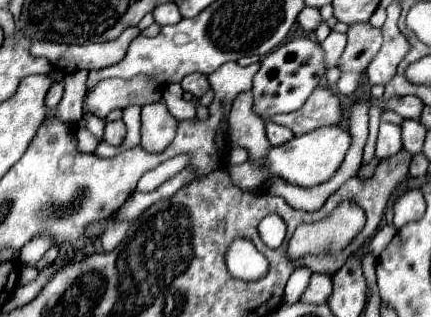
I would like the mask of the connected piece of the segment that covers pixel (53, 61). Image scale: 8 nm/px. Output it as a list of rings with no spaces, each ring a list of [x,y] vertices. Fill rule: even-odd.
[[[129,27],[121,32],[119,40],[111,42],[87,42],[83,45],[55,44],[55,42],[33,42],[31,44],[31,54],[47,58],[49,64],[63,72],[71,74],[77,70],[99,70],[105,66],[117,64],[125,54],[131,40],[139,34],[141,30],[137,27]]]

